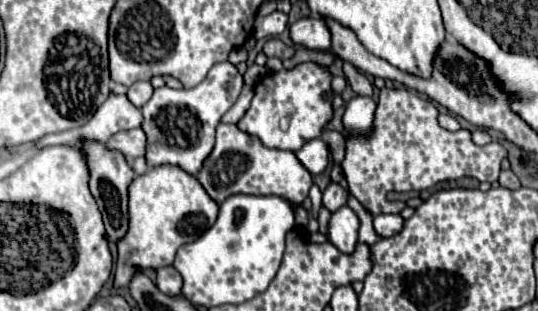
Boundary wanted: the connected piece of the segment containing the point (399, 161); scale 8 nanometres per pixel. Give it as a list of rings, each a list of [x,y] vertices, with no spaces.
[[[382,88],[372,130],[368,134],[344,132],[346,154],[342,172],[348,180],[348,190],[352,194],[362,194],[360,204],[372,215],[400,213],[402,202],[386,200],[388,192],[426,190],[438,182],[464,176],[478,178],[480,182],[498,180],[506,148],[498,142],[476,146],[470,130],[444,130],[436,118],[438,110],[430,100],[422,100],[404,88]]]

